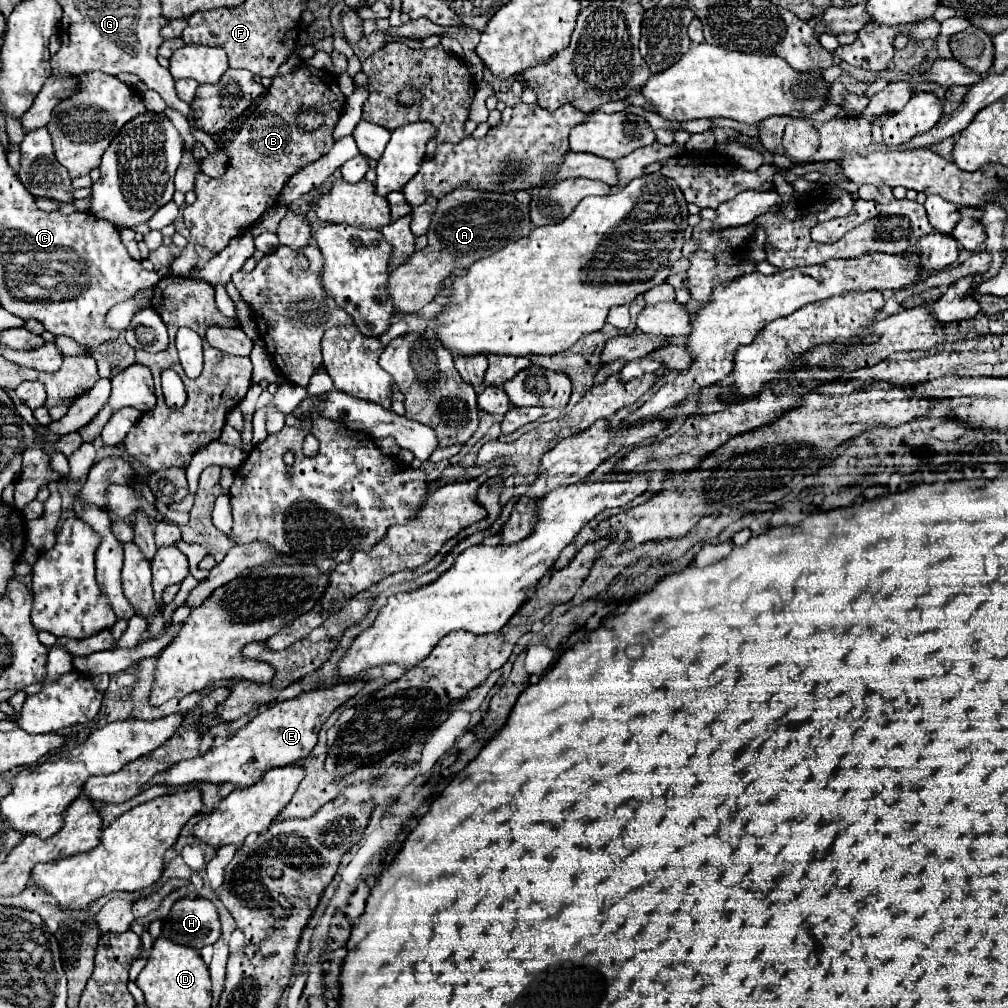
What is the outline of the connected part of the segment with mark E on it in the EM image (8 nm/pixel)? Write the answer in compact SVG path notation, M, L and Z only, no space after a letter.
M347 682L337 684L333 688L321 688L311 692L301 692L291 700L277 702L275 706L267 708L265 712L257 714L247 726L243 726L227 744L211 748L199 758L185 760L175 764L165 772L165 784L169 786L191 786L199 782L213 782L213 784L233 784L233 786L251 786L259 782L267 770L297 764L299 760L307 758L317 744L317 736L325 720L349 698L353 698L365 682Z

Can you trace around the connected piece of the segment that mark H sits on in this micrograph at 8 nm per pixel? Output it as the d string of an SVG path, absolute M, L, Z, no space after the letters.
M181 898L163 920L163 936L177 944L201 950L219 940L221 922L217 908L205 898Z

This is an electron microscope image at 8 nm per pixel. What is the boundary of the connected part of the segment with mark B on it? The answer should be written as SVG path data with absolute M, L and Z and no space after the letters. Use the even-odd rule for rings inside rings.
M301 64L285 76L275 76L269 92L257 102L253 112L243 120L235 138L223 146L229 156L227 172L221 178L209 178L207 174L197 176L195 194L197 202L183 210L185 226L191 232L191 244L201 244L207 250L219 254L227 248L229 240L247 230L261 214L277 204L277 198L285 182L301 168L333 146L333 128L343 112L345 96L339 90L337 76L327 74L327 70L317 70L313 66ZM315 104L325 114L325 124L309 134L303 134L297 124L297 110L301 106Z

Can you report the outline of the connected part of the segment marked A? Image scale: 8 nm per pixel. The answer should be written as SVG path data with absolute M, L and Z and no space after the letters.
M459 186L439 200L429 228L427 248L415 252L407 264L391 272L389 294L395 302L395 310L403 314L419 312L425 304L433 302L453 270L467 270L475 260L495 254L499 248L527 236L531 230L529 206L517 202L515 194L477 192Z

